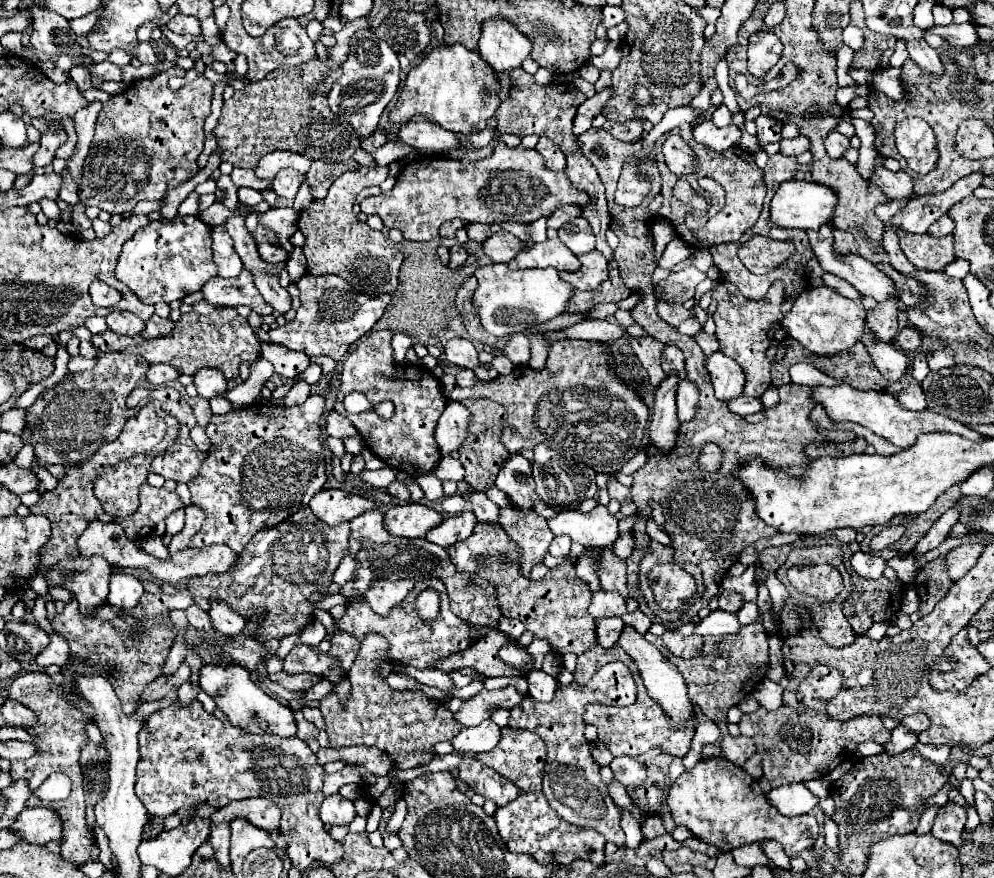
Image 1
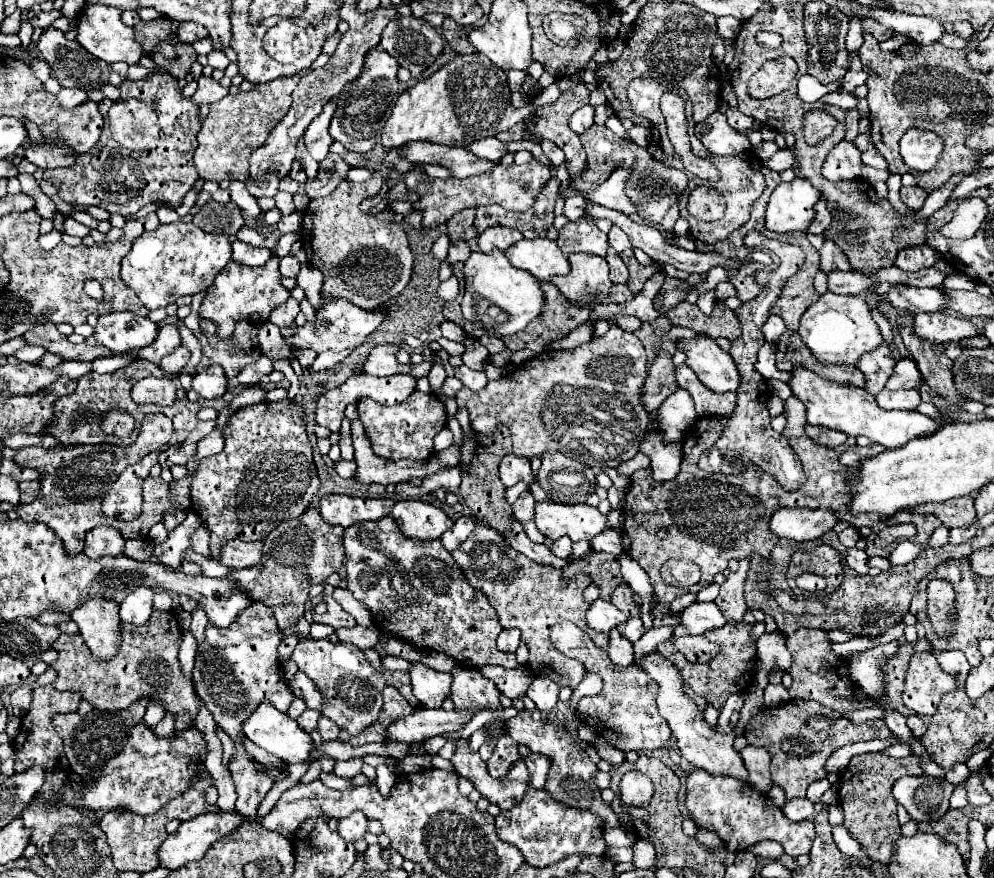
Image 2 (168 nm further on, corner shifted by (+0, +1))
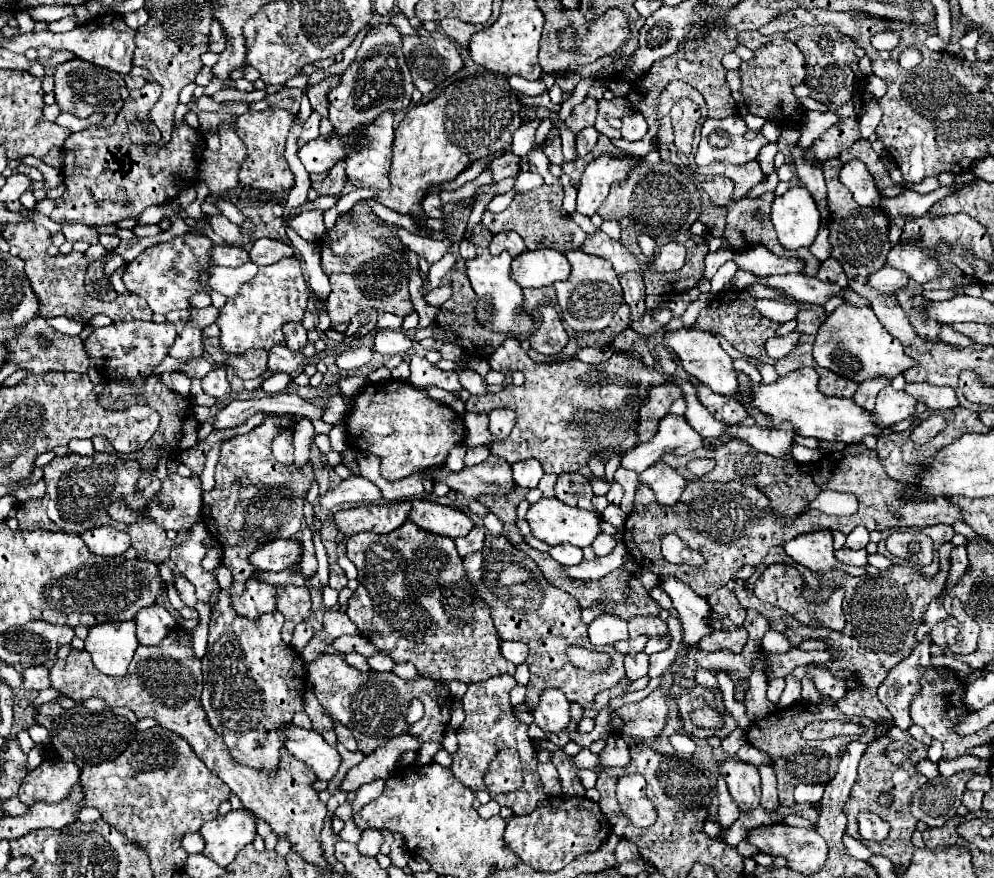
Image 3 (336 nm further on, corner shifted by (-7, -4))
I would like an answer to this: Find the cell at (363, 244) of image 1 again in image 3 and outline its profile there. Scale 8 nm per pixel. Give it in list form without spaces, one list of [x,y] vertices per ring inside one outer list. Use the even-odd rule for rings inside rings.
[[[361,200],[351,208],[355,224],[337,220],[333,230],[319,240],[321,248],[321,268],[329,276],[331,294],[327,298],[327,312],[331,326],[347,324],[359,310],[373,306],[379,312],[391,312],[399,318],[405,318],[415,312],[409,296],[409,264],[393,248],[385,246],[383,240],[395,238],[395,226],[377,224],[377,216]]]

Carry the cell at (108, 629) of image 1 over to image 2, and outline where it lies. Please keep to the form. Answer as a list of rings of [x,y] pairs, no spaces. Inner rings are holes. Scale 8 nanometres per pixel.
[[[154,609],[148,623],[140,627],[120,623],[120,635],[120,653],[108,661],[102,661],[88,651],[88,645],[78,633],[62,633],[56,643],[52,643],[52,647],[58,651],[58,659],[54,663],[58,677],[54,681],[54,689],[80,693],[82,699],[88,701],[96,711],[122,711],[132,701],[138,701],[142,697],[154,697],[160,699],[168,711],[178,715],[176,731],[194,725],[198,701],[196,693],[192,691],[192,679],[186,679],[180,671],[178,647],[182,643],[182,633],[176,613]]]

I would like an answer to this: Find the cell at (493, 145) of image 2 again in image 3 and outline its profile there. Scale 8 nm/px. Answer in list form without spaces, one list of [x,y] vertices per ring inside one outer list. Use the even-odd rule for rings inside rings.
[[[533,148],[527,156],[529,156],[529,166],[531,166],[531,170],[537,172],[539,176],[543,176],[545,184],[553,184],[553,186],[561,186],[561,188],[563,188],[561,178],[553,176],[553,174],[549,172],[549,158],[543,154],[541,148]]]

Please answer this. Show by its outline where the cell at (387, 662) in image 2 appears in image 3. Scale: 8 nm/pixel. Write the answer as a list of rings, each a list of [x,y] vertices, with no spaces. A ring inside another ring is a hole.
[[[383,654],[369,656],[367,664],[369,664],[371,670],[377,670],[377,672],[391,672],[391,668],[395,666],[395,662],[389,656],[383,656]]]

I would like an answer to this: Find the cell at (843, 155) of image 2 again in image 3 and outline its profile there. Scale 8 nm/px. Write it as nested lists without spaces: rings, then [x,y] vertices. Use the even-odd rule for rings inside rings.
[[[851,160],[851,162],[843,164],[841,174],[839,174],[839,180],[851,190],[853,200],[855,200],[859,206],[879,208],[881,196],[879,196],[879,192],[877,192],[877,188],[875,188],[873,176],[869,174],[869,170],[865,168],[863,162]]]

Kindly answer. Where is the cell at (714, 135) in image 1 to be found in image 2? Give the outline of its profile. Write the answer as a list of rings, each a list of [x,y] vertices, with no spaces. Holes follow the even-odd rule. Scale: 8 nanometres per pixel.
[[[718,111],[702,123],[696,123],[696,137],[714,155],[740,155],[750,149],[748,137],[732,129],[726,121],[726,115]]]

